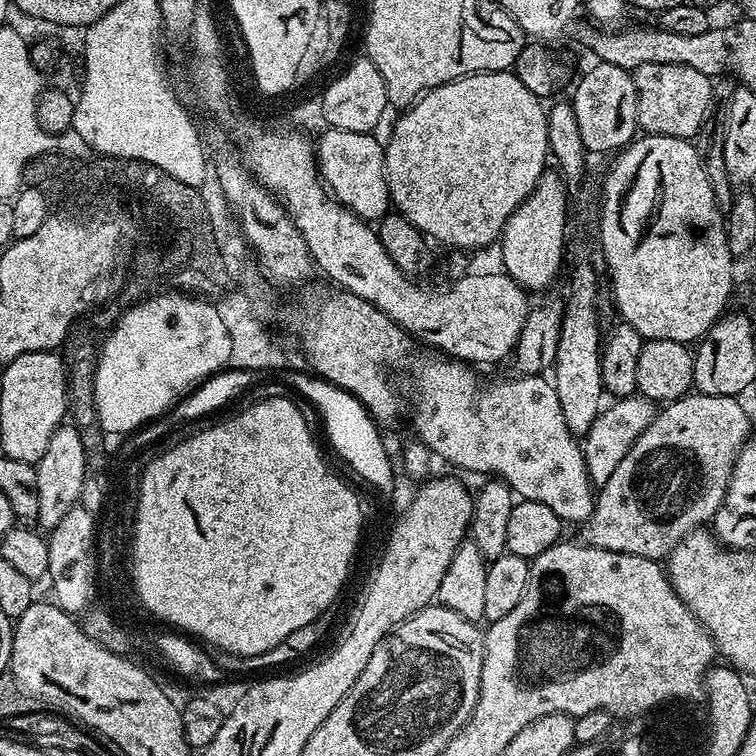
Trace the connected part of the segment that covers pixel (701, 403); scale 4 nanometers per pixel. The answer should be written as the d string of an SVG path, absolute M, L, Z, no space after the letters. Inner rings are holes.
M696 392L663 405L650 426L646 426L643 434L636 439L626 458L618 462L614 474L599 485L592 517L582 525L583 543L598 550L634 554L660 562L691 532L712 522L726 498L736 458L753 431L748 412L740 403L735 396L707 396Z

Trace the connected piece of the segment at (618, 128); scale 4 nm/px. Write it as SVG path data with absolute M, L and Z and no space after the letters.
M599 62L593 65L593 68L577 82L576 93L570 97L570 103L574 110L574 118L578 118L582 142L589 153L615 153L627 148L637 135L638 94L629 69Z

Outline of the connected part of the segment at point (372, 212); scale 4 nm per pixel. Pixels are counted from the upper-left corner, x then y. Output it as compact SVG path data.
M325 127L320 141L315 141L316 167L320 170L320 178L324 182L325 189L338 203L343 204L361 220L379 222L383 216L389 215L390 201L388 199L388 183L386 182L386 170L384 169L384 144L375 140L372 132L355 132L354 130L338 130Z

